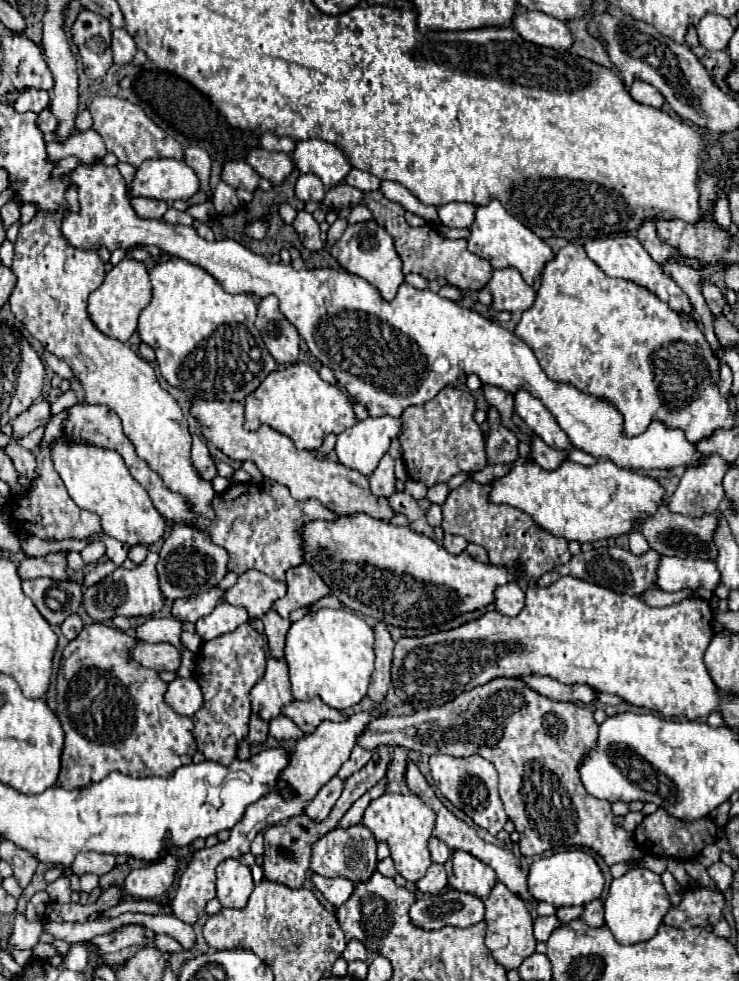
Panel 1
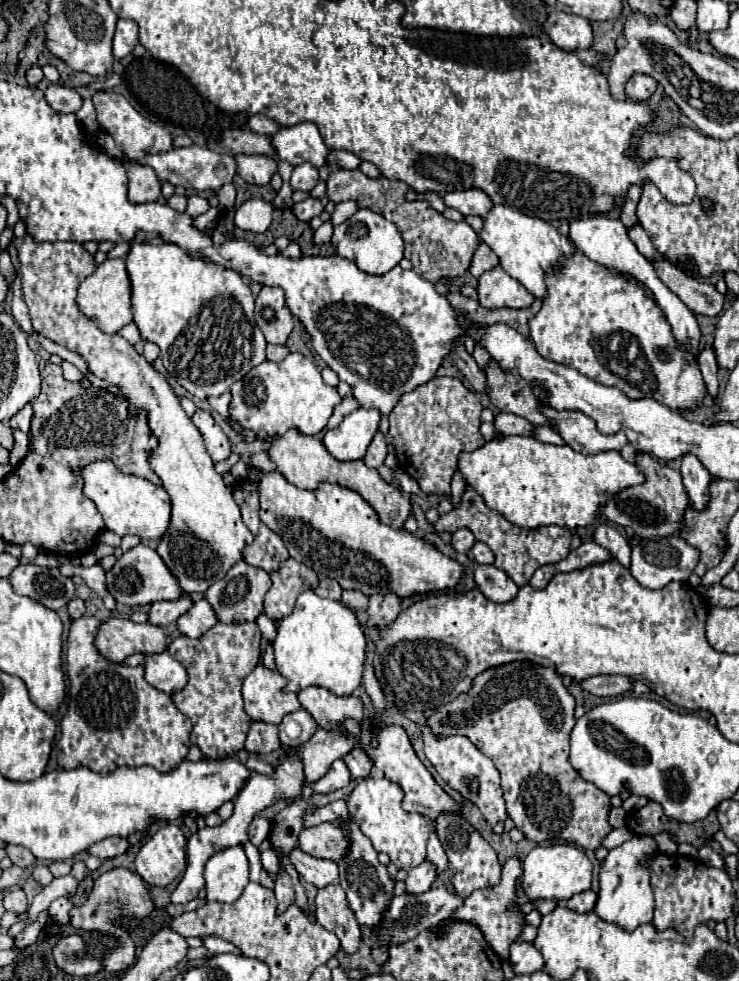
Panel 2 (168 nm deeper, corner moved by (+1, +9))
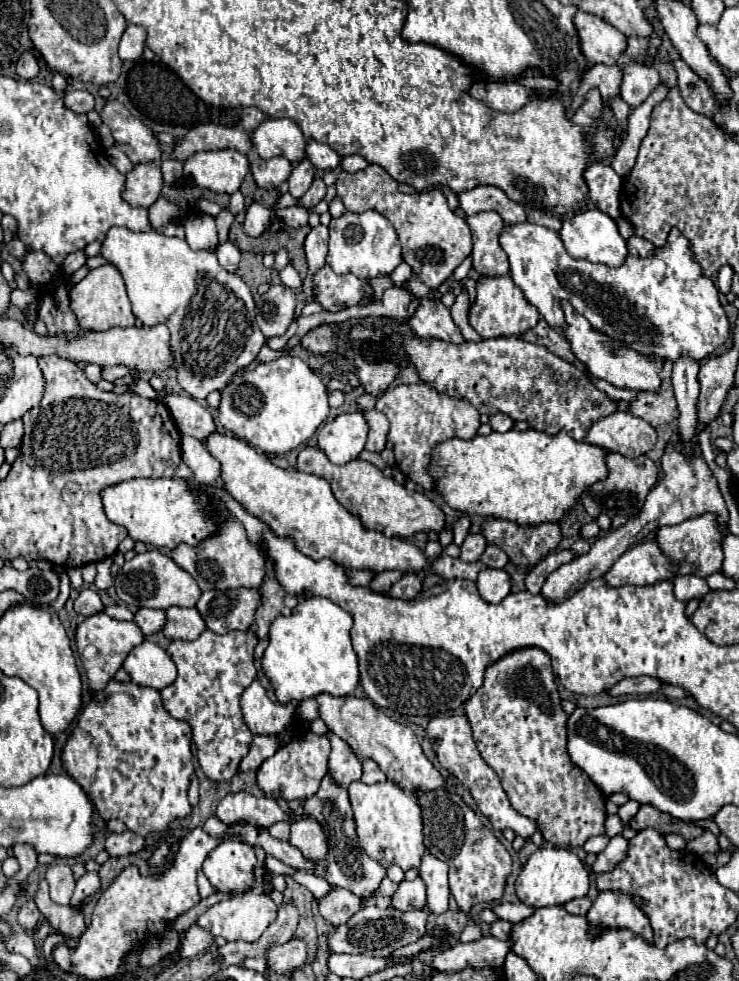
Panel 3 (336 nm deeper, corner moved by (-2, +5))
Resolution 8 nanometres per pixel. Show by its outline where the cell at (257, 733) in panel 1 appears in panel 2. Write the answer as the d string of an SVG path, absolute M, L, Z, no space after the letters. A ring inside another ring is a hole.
M251 721L245 749L249 753L267 755L267 753L275 751L277 747L281 747L279 737L277 737L277 727L271 723L265 723L265 721Z

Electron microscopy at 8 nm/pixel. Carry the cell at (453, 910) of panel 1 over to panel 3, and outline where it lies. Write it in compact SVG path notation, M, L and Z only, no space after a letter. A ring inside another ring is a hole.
M364 905L344 925L338 925L328 933L326 945L330 953L362 953L370 957L388 957L394 949L414 943L424 935L426 917L428 909L396 911L392 907L378 909L374 905Z

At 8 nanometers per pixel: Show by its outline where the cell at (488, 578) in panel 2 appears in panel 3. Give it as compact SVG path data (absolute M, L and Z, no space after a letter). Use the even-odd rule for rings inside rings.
M484 569L476 579L480 597L488 603L500 603L510 593L510 575L504 569Z

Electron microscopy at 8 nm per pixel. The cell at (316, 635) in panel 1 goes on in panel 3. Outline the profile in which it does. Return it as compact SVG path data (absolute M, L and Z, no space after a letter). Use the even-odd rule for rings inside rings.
M326 597L300 601L292 615L276 617L270 625L262 671L268 675L280 703L304 701L320 693L334 697L350 695L358 685L358 661L350 643L352 617Z

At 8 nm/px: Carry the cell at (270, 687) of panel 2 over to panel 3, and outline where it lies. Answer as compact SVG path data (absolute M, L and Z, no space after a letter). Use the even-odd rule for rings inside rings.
M256 679L242 693L242 715L244 723L252 731L252 735L276 735L292 725L298 717L298 703L274 703L268 699L264 687Z

